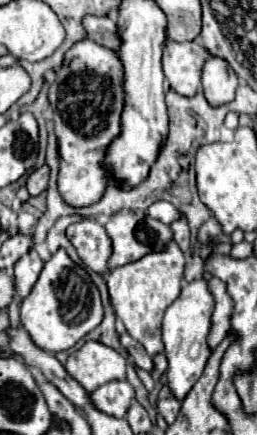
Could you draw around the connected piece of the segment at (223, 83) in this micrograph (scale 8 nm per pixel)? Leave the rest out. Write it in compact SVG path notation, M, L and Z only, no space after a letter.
M208 56L208 60L204 62L202 86L204 86L206 100L214 106L234 100L234 92L238 88L238 76L228 70L230 64L224 58Z

